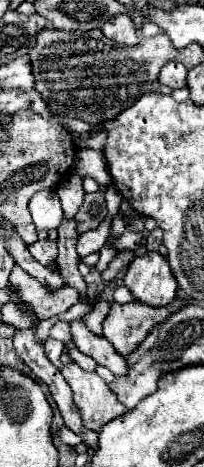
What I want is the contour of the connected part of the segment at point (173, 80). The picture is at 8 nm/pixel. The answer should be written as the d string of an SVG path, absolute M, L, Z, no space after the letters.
M167 62L159 74L159 82L167 84L169 88L185 88L187 86L187 68L181 62Z

